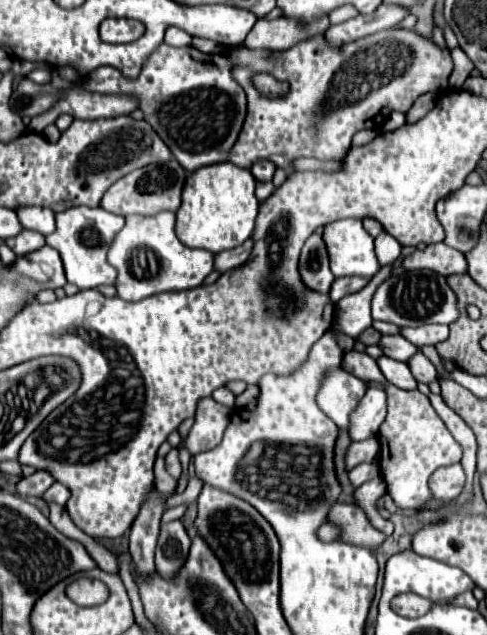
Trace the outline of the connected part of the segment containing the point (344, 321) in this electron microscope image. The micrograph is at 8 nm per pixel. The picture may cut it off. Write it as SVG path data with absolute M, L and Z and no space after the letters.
M387 264L371 278L371 282L363 290L339 300L335 304L335 322L333 322L335 330L341 330L343 334L347 334L351 338L359 338L359 334L363 330L367 330L373 322L371 298L373 298L377 286L381 282L385 282L391 274L393 274L393 264Z

